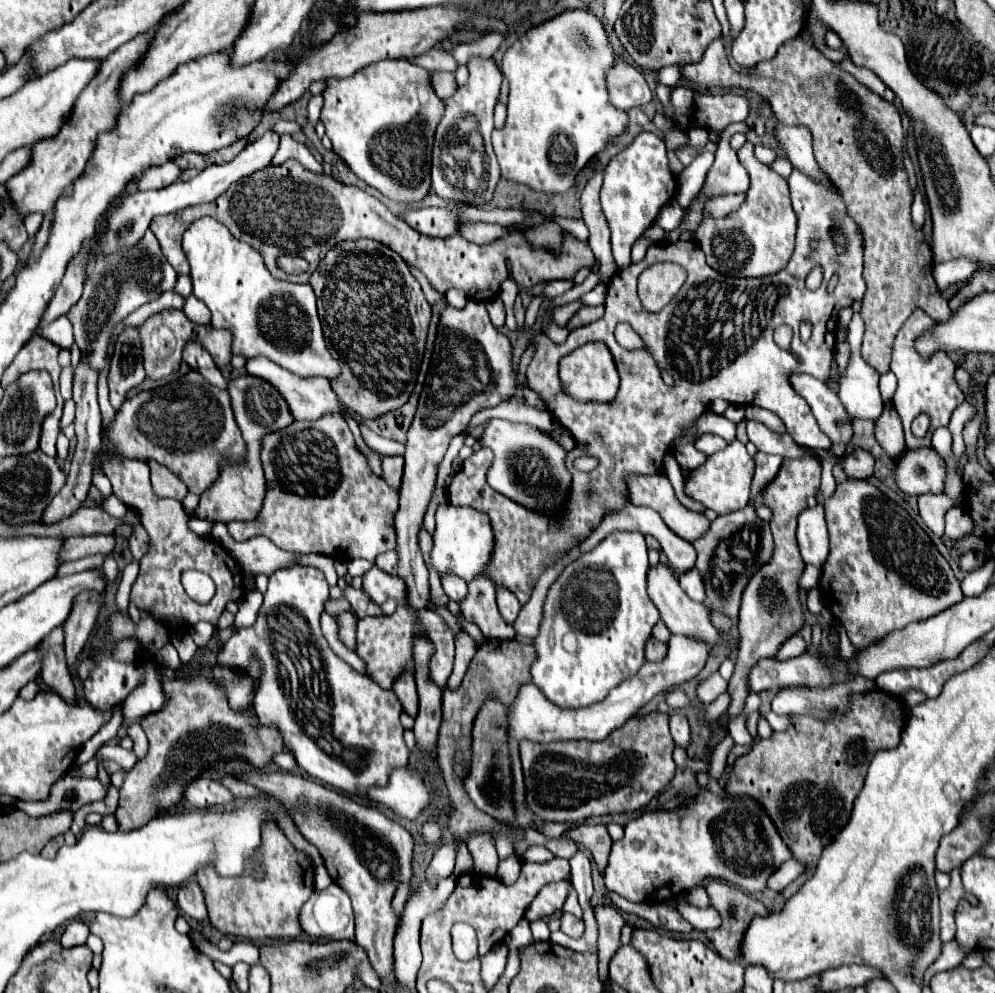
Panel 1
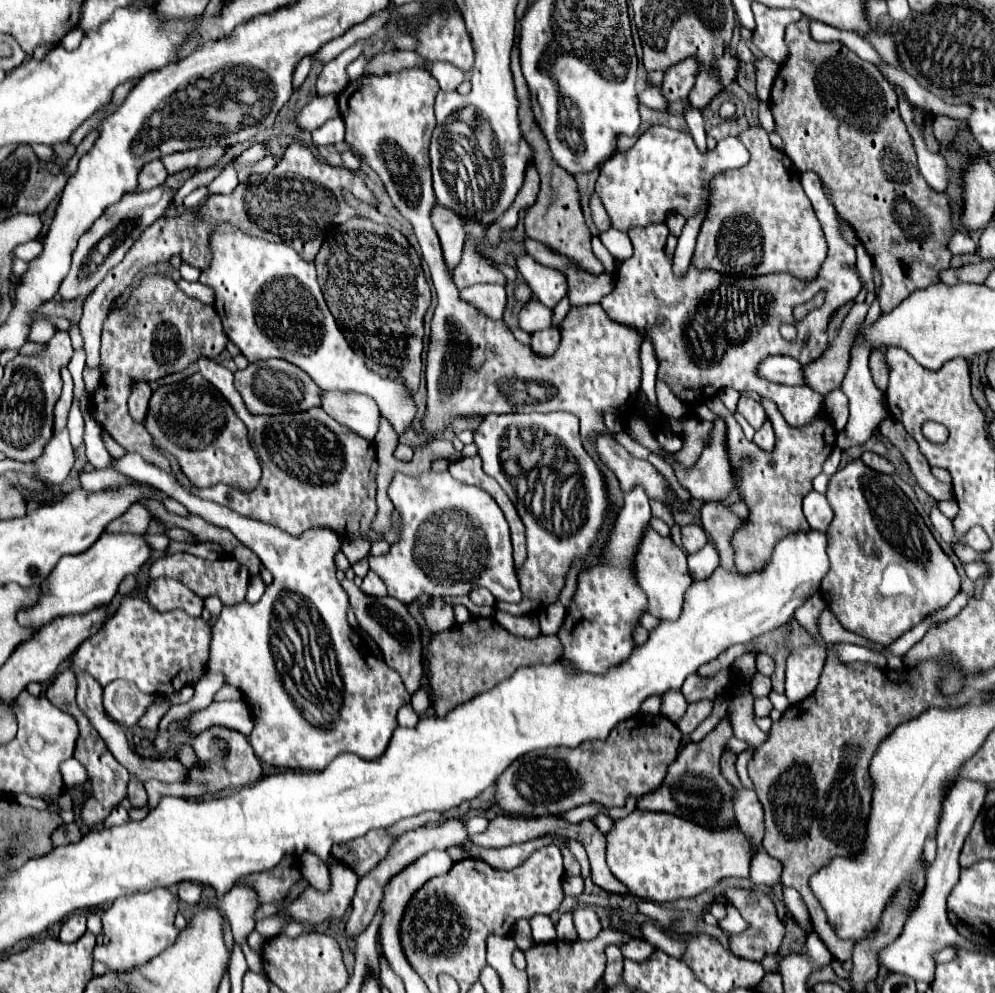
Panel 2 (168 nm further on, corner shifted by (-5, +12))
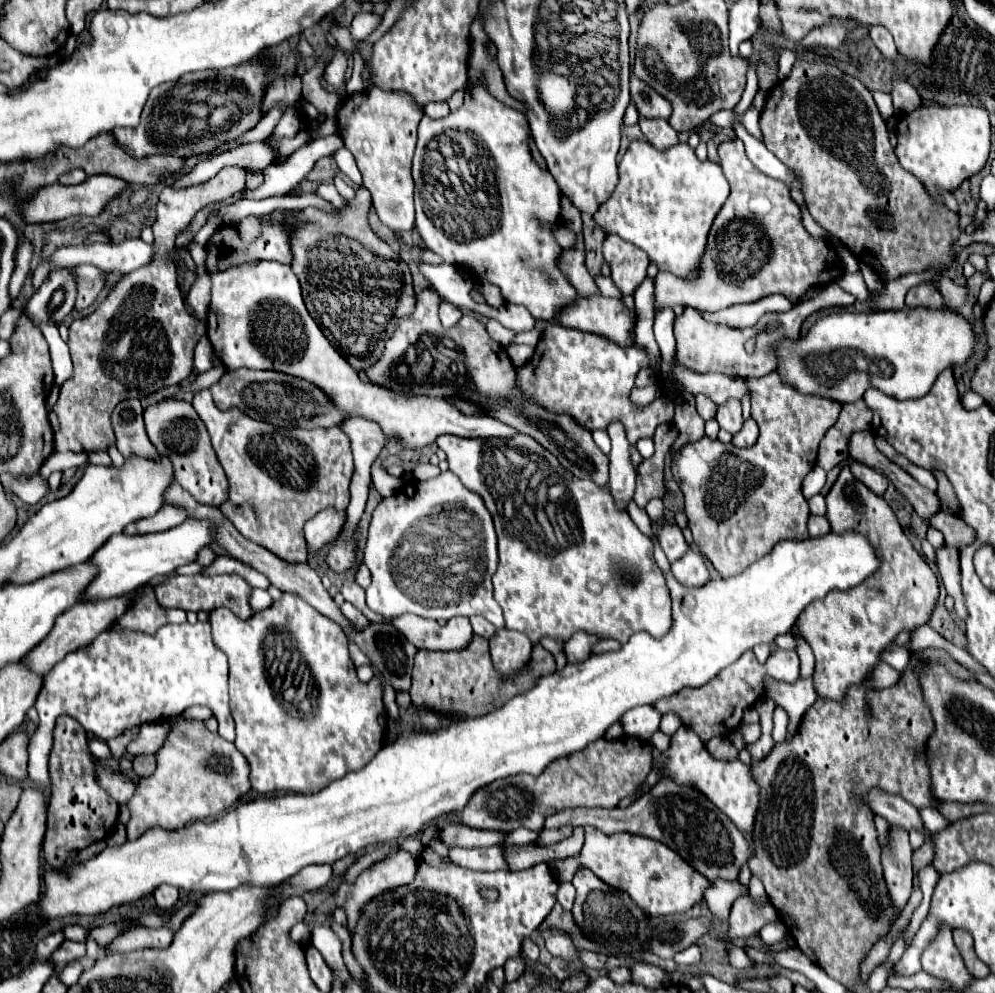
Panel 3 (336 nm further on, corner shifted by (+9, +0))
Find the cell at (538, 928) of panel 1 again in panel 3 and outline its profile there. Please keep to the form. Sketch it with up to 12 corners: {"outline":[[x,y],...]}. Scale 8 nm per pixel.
{"outline":[[530,937],[522,941],[522,953],[536,963],[540,949]]}

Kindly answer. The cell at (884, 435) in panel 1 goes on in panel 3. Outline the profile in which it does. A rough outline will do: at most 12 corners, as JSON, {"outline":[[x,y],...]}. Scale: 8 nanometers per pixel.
{"outline":[[940,509],[930,525],[944,533],[946,543],[960,549],[972,543],[974,531],[956,517]]}

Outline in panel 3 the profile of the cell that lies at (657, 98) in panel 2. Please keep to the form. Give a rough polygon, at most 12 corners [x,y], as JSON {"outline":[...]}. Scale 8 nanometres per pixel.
{"outline":[[640,119],[642,133],[656,149],[678,143],[666,119]]}

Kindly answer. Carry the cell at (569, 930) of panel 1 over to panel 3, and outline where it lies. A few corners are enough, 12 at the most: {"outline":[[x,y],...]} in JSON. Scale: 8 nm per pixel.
{"outline":[[580,951],[580,959],[588,971],[600,971],[606,965],[606,955]]}

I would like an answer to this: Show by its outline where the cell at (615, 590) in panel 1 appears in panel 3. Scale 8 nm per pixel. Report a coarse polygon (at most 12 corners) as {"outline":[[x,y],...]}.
{"outline":[[622,423],[606,429],[612,439],[608,489],[626,511],[634,497],[636,467]]}

